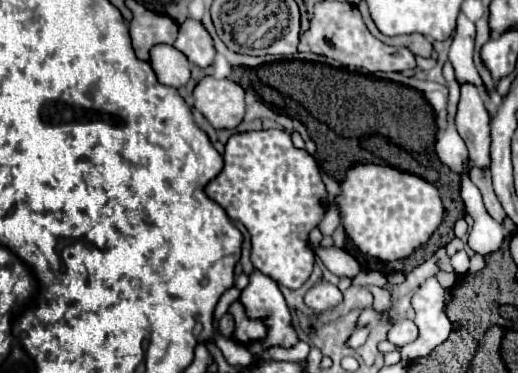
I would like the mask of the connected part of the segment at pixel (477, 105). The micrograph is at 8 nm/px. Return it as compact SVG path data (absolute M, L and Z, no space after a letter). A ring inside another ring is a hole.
M462 86L456 128L478 168L490 168L490 116L476 86Z

